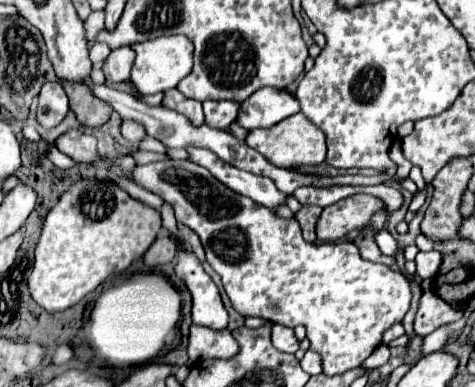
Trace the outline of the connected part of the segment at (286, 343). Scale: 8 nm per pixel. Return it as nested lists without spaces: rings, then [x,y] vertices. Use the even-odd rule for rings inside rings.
[[[274,324],[272,328],[272,344],[280,352],[294,354],[298,350],[298,338],[294,336],[294,330],[286,326],[278,326],[278,324]]]

